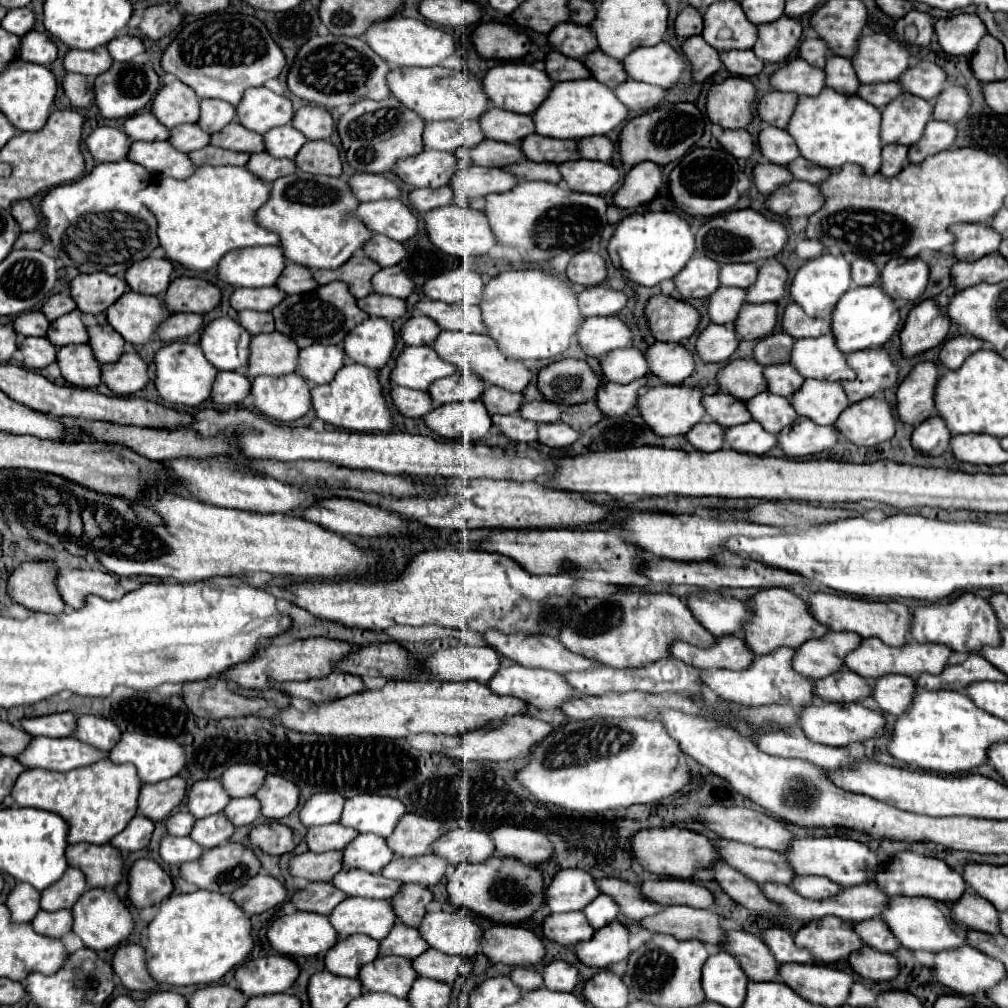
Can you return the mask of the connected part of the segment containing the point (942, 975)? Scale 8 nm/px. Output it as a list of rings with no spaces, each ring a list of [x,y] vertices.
[[[967,945],[967,947],[963,947],[963,951],[943,951],[943,955],[935,955],[935,977],[941,985],[945,985],[961,995],[975,995],[979,991],[987,993],[989,989],[999,985],[1007,977],[1007,969],[1001,961]]]

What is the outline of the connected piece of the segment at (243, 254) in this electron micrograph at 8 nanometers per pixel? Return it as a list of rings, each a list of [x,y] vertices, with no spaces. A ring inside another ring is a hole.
[[[247,247],[229,251],[217,267],[219,279],[235,287],[271,287],[285,269],[283,247]]]

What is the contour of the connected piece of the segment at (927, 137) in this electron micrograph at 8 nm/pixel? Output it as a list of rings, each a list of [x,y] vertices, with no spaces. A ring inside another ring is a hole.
[[[929,121],[923,133],[923,139],[919,143],[909,147],[909,163],[923,163],[929,155],[937,155],[941,151],[947,151],[953,147],[957,137],[957,131],[951,123],[945,121]]]

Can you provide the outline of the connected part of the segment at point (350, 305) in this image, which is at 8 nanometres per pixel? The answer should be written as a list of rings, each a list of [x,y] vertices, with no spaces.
[[[341,281],[321,285],[315,291],[303,295],[287,295],[283,303],[279,303],[271,313],[275,315],[277,331],[293,337],[299,347],[309,347],[315,341],[343,345],[343,339],[351,331],[351,327],[357,327],[369,317],[363,309],[357,307],[357,299],[347,289],[347,283]]]

